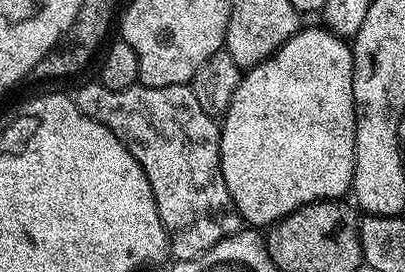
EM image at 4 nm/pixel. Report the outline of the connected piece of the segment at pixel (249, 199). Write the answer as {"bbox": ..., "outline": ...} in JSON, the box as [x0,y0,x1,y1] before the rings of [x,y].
{"bbox":[219,27,355,226],"outline":[[[326,27],[307,28],[295,33],[289,42],[285,42],[267,60],[263,60],[255,68],[246,69],[240,79],[237,90],[233,94],[233,102],[229,102],[227,111],[221,117],[219,133],[219,161],[221,174],[225,178],[225,186],[231,195],[232,205],[248,225],[264,224],[270,226],[283,220],[291,212],[301,206],[313,204],[316,200],[339,200],[351,192],[351,179],[355,169],[355,103],[353,102],[353,62],[351,61],[351,44],[344,37],[335,35]]]}

